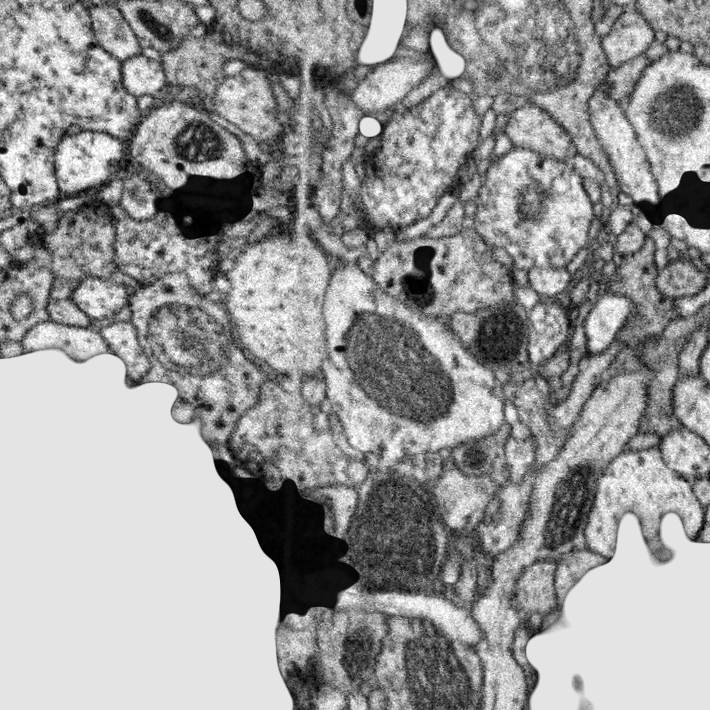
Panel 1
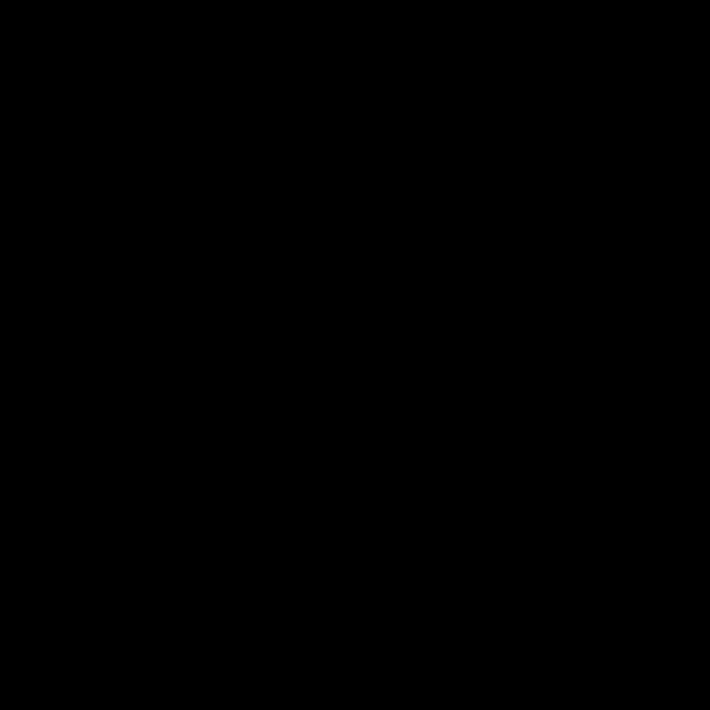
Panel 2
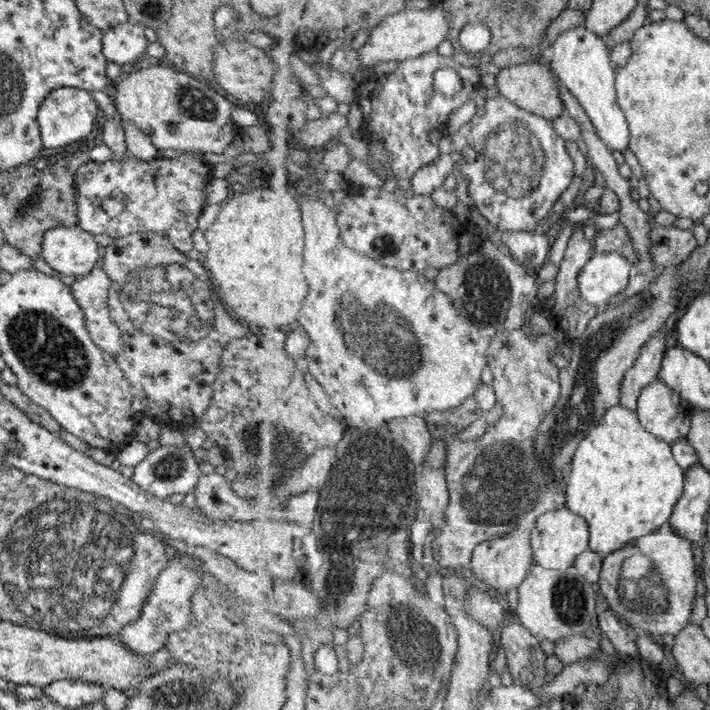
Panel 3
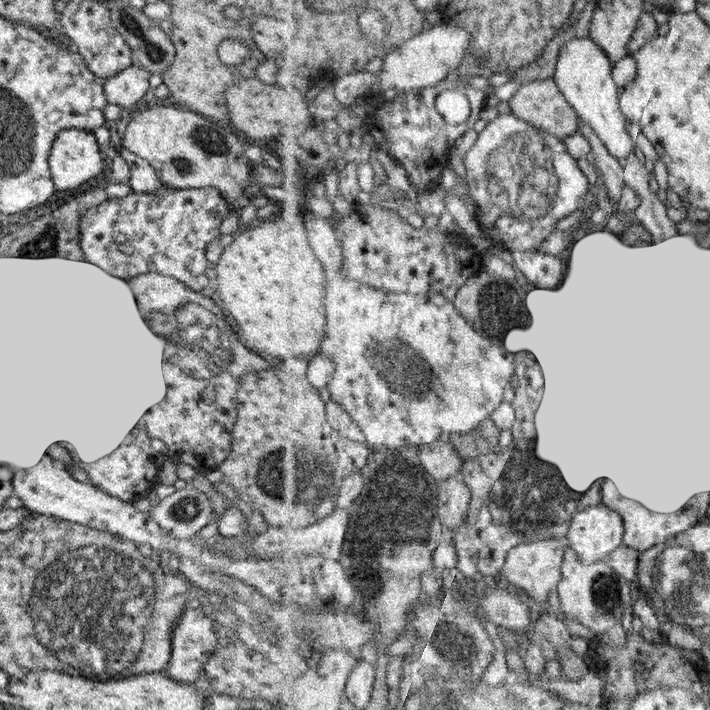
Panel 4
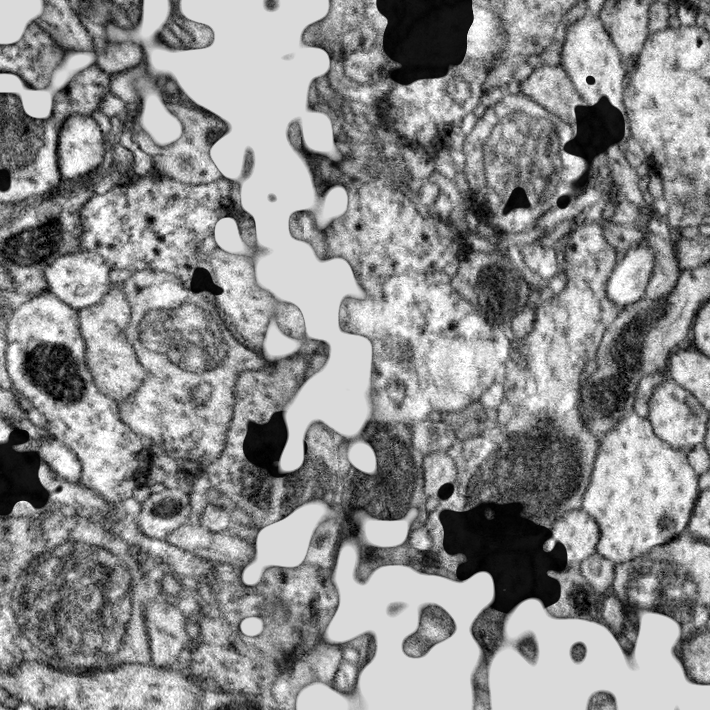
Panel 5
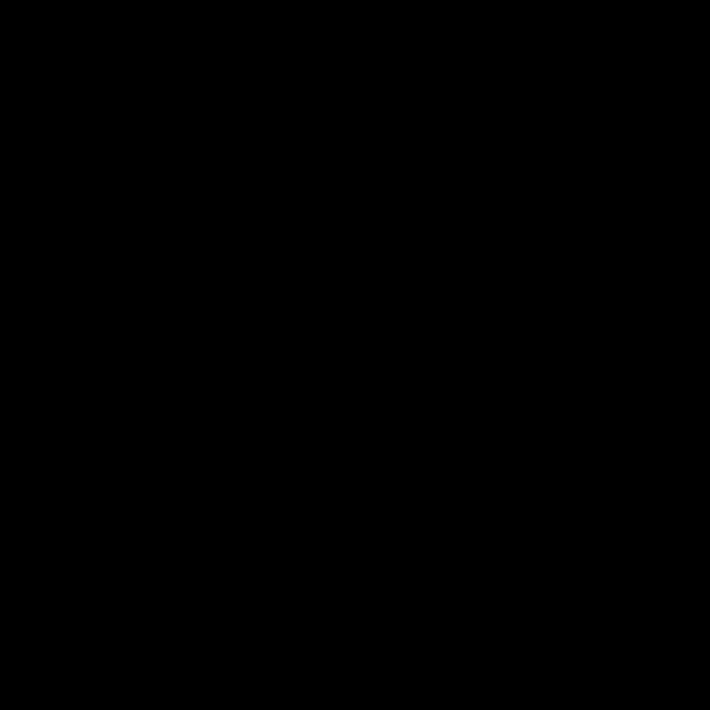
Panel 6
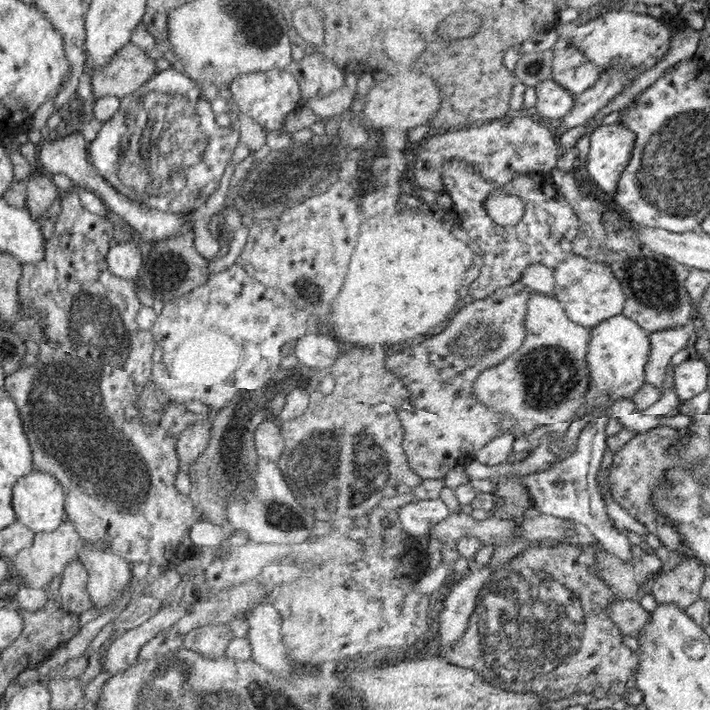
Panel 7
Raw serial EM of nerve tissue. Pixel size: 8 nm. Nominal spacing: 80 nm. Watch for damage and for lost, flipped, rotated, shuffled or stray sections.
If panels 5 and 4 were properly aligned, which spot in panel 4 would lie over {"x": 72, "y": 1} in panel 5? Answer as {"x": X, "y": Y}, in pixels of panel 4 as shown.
{"x": 60, "y": 11}

